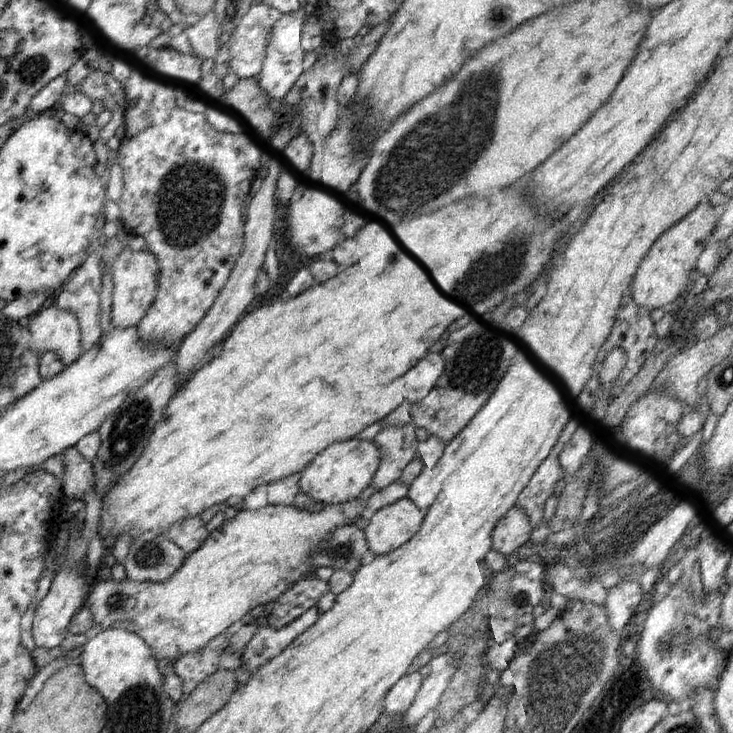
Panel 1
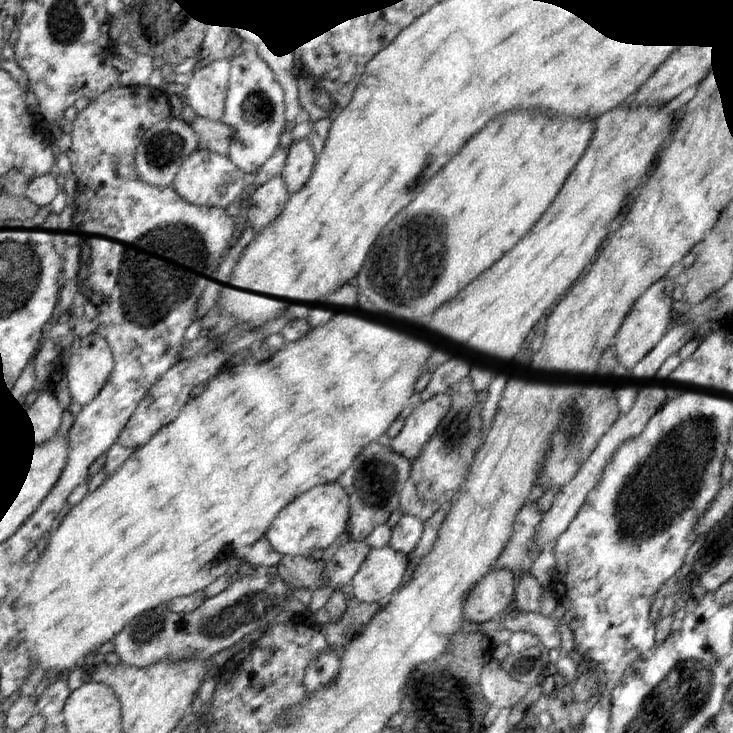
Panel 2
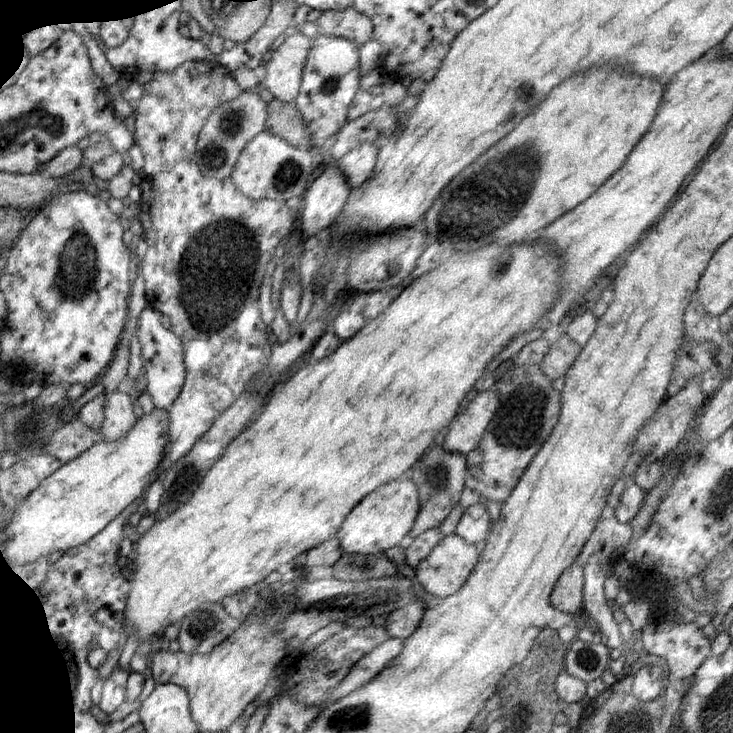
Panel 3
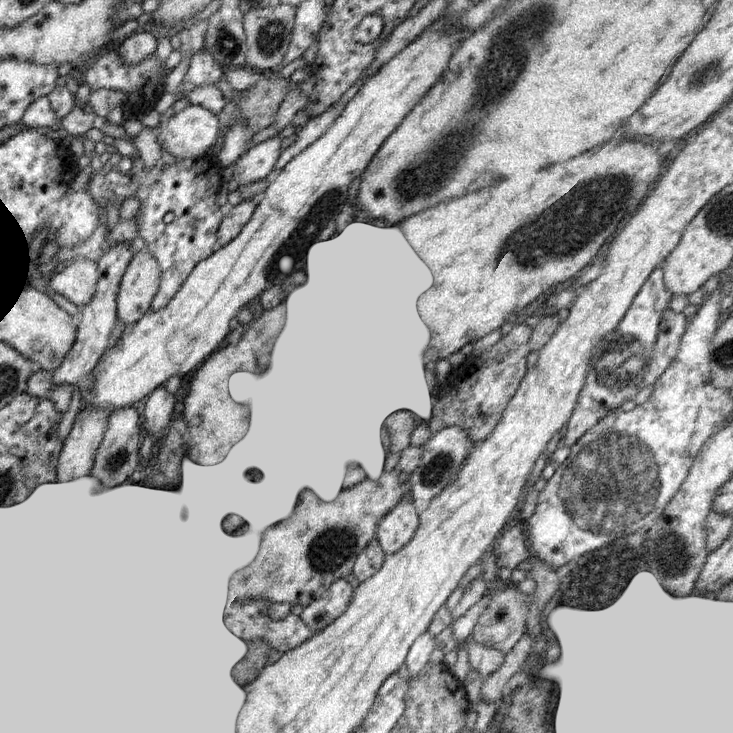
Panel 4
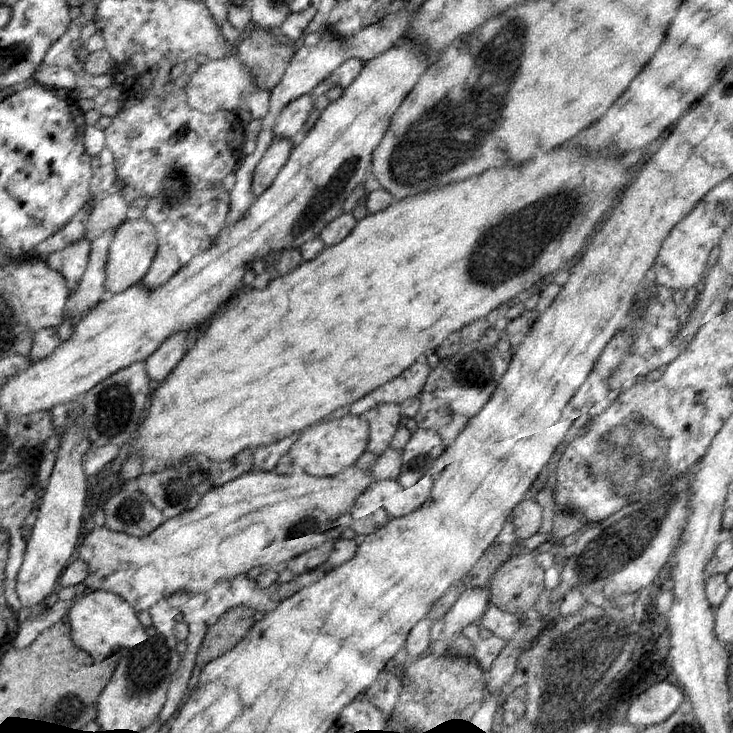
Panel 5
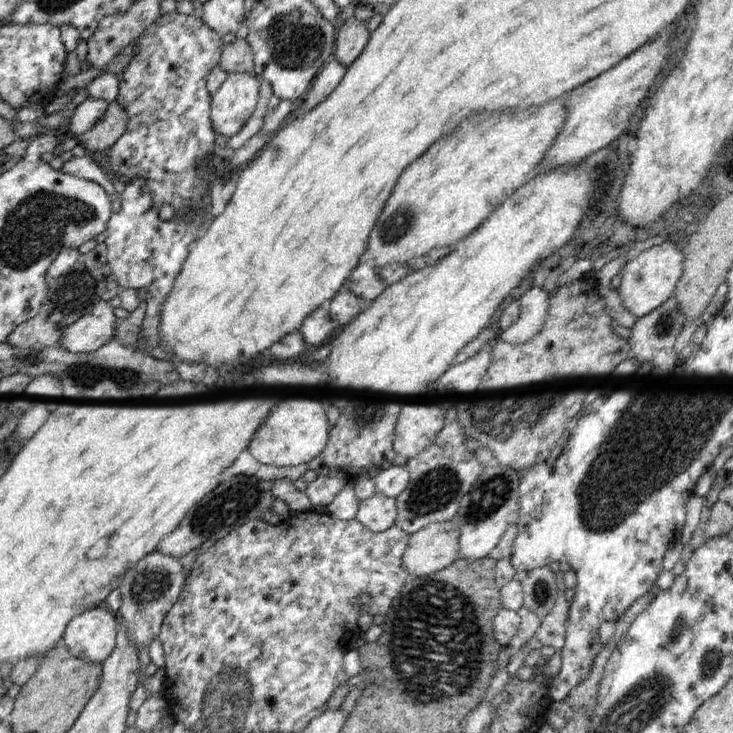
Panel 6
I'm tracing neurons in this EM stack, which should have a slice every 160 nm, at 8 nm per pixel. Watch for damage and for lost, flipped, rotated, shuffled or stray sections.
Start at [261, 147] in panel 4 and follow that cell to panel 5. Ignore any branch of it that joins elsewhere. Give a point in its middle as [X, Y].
[293, 119]

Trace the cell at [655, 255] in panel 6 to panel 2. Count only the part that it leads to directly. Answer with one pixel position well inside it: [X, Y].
[645, 326]

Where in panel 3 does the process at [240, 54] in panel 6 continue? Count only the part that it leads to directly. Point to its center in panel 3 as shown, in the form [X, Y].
[283, 119]

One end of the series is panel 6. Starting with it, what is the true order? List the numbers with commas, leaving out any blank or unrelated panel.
6, 2, 3, 1, 5, 4

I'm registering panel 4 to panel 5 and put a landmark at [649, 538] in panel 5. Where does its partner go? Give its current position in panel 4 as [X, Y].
[639, 564]

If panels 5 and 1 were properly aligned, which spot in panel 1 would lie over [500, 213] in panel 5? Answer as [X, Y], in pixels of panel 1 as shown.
[488, 230]

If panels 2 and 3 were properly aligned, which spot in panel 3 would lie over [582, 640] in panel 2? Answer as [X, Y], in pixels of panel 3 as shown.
[646, 635]

